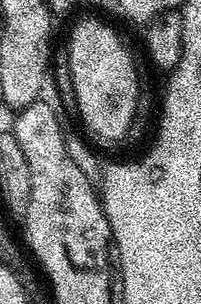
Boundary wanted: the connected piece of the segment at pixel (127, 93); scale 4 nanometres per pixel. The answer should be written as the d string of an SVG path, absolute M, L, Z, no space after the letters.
M84 18L81 22L76 22L72 26L72 31L68 34L68 74L72 77L72 94L76 97L76 110L80 113L82 121L88 125L88 130L92 134L97 134L100 138L124 138L130 128L131 120L134 117L135 106L138 104L140 89L142 87L142 74L136 70L133 51L128 51L124 47L124 42L107 26L104 22L99 22L96 18Z

